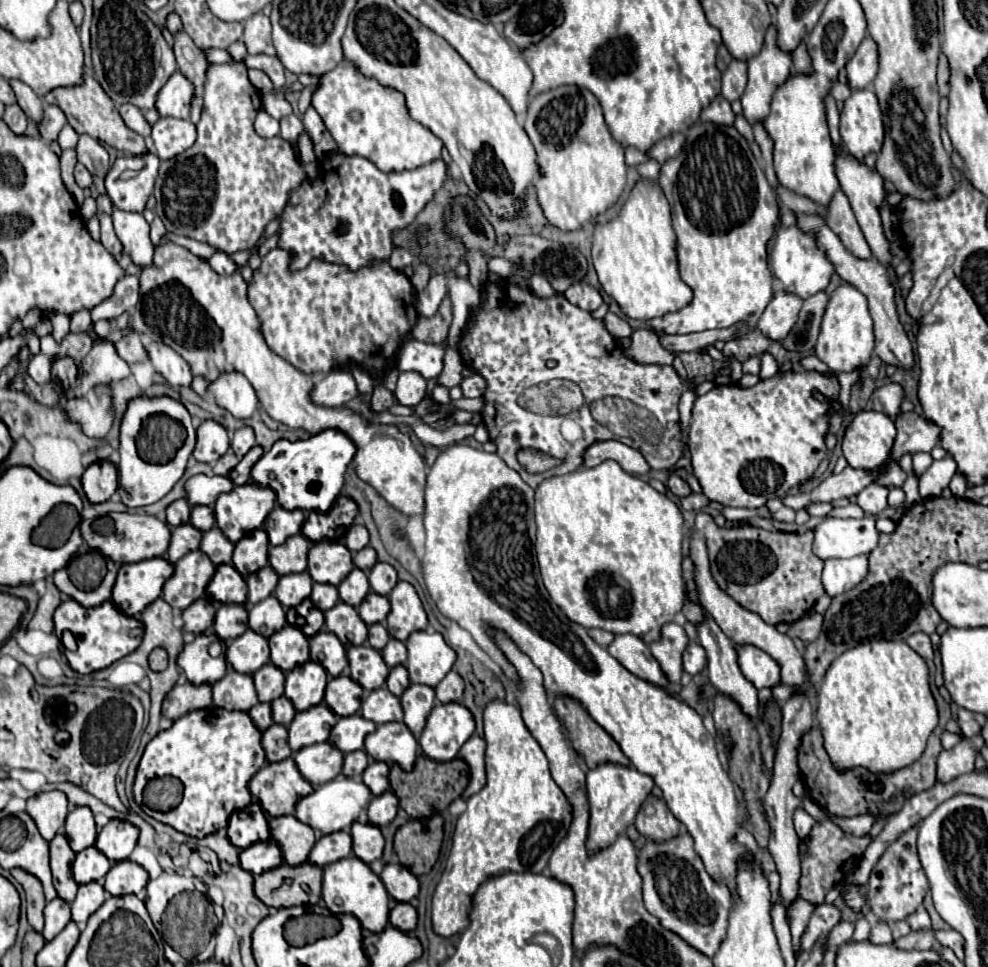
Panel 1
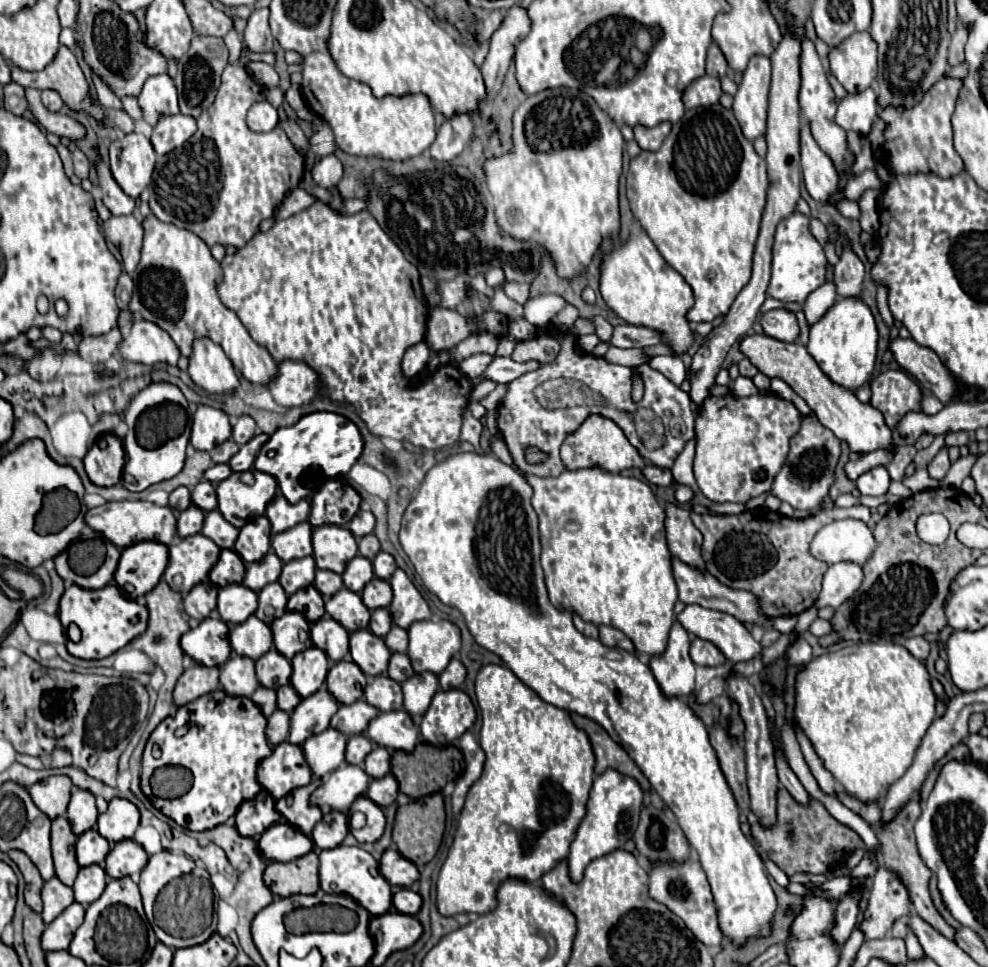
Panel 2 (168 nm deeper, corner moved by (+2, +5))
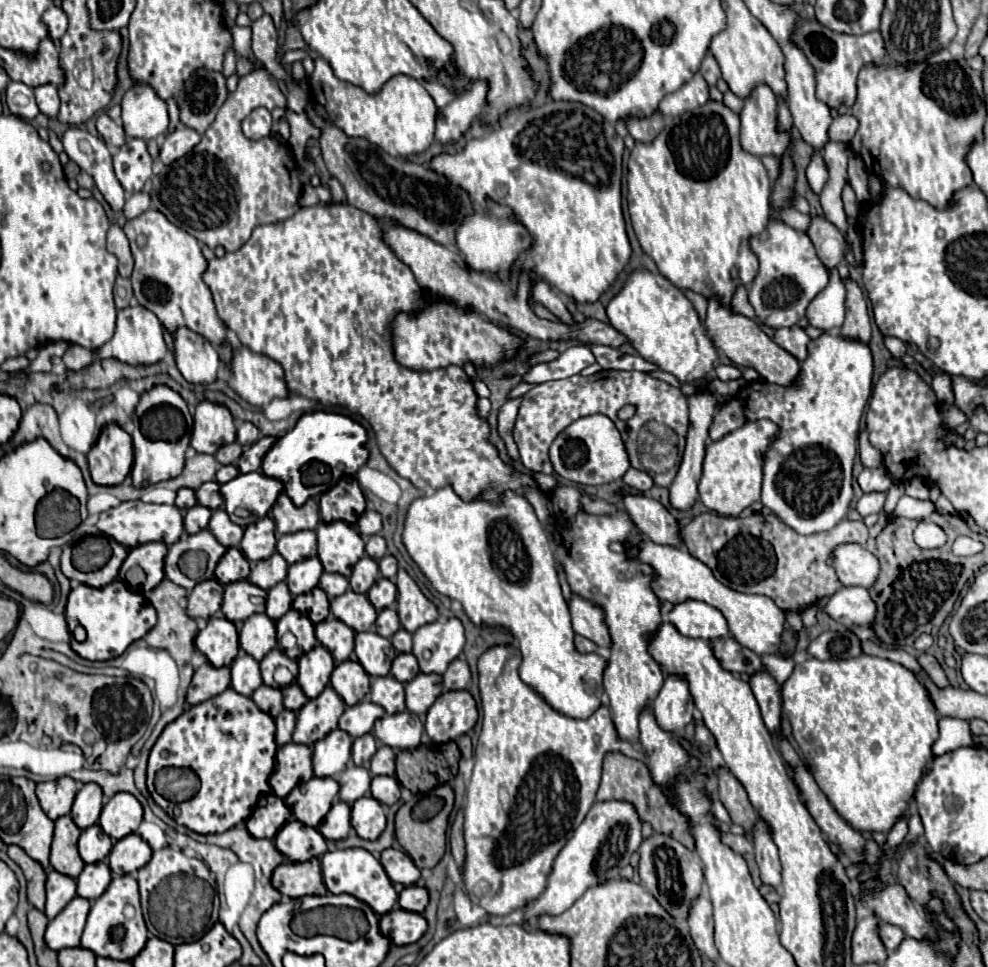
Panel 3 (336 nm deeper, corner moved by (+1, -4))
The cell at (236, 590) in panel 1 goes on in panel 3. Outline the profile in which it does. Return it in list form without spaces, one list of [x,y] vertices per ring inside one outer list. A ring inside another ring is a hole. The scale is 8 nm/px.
[[[228,548],[216,566],[216,580],[220,584],[230,584],[238,580],[246,580],[250,574],[250,564],[238,548]]]

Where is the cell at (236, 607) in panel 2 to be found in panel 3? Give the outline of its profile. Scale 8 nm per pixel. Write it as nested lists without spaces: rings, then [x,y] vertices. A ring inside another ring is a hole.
[[[240,580],[240,582],[232,582],[224,586],[224,600],[222,600],[222,612],[224,616],[234,622],[240,624],[246,618],[250,618],[252,614],[258,612],[258,606],[250,602],[252,596],[262,596],[266,598],[266,592],[258,586],[254,586],[248,580]]]

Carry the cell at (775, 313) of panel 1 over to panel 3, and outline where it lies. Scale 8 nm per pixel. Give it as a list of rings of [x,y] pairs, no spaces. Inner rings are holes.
[[[788,326],[788,328],[780,328],[774,332],[774,342],[778,346],[782,346],[784,350],[788,350],[794,358],[798,358],[800,362],[808,356],[806,346],[810,342],[810,338],[806,336],[806,332],[800,326]]]

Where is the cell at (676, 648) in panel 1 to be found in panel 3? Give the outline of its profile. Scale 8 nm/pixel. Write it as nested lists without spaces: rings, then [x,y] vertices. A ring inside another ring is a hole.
[[[670,674],[664,680],[662,690],[652,702],[654,716],[660,728],[668,732],[680,732],[694,720],[694,702],[684,676]]]

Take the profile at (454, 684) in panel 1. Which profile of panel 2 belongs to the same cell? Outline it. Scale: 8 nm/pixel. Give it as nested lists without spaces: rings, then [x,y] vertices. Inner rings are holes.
[[[451,659],[447,669],[439,675],[439,685],[445,691],[447,689],[455,689],[455,687],[459,687],[465,681],[465,675],[467,675],[467,671],[465,671],[463,663],[459,659]]]

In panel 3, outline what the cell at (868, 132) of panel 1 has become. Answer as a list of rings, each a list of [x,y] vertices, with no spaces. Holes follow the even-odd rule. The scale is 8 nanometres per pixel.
[[[842,114],[842,116],[834,118],[834,122],[832,122],[830,130],[828,130],[828,136],[830,136],[830,140],[834,140],[834,142],[844,142],[844,144],[848,144],[848,142],[854,138],[856,130],[858,130],[856,118],[854,118],[852,114]]]

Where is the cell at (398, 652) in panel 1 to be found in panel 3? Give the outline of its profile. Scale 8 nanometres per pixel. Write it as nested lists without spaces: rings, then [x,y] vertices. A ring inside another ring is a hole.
[[[402,628],[390,638],[390,642],[392,642],[392,646],[394,646],[394,650],[398,654],[402,654],[402,652],[408,654],[412,650],[412,634],[406,632],[406,630],[402,630]]]

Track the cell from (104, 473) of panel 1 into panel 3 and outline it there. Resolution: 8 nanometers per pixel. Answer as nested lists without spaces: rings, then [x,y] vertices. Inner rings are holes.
[[[104,426],[100,438],[88,452],[90,474],[98,486],[118,486],[132,468],[132,438],[118,426]]]

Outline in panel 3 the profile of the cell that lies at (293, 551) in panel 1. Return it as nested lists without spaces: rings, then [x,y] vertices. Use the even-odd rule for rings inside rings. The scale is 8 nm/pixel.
[[[302,530],[296,534],[284,534],[278,538],[276,552],[288,562],[300,562],[316,556],[316,534],[312,530]]]

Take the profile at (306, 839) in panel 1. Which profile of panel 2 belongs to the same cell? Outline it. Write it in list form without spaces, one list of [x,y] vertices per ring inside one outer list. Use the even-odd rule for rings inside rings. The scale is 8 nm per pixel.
[[[313,779],[309,785],[305,787],[297,787],[293,789],[289,795],[281,797],[277,801],[277,809],[279,813],[297,829],[301,829],[303,833],[311,833],[311,829],[315,827],[315,823],[323,817],[321,809],[317,805],[309,803],[311,793],[321,785],[319,779]]]

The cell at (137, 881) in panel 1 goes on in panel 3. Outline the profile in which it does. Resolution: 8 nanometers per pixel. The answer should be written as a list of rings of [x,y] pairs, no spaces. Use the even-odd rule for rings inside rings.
[[[130,834],[118,842],[114,842],[110,854],[108,854],[108,868],[118,874],[132,874],[148,864],[148,858],[152,858],[150,846],[138,836]]]

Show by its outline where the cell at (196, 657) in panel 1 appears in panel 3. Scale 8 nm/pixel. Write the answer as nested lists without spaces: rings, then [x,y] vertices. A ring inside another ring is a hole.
[[[210,618],[208,626],[196,634],[194,646],[208,658],[212,666],[230,666],[238,654],[236,626],[226,618]]]

